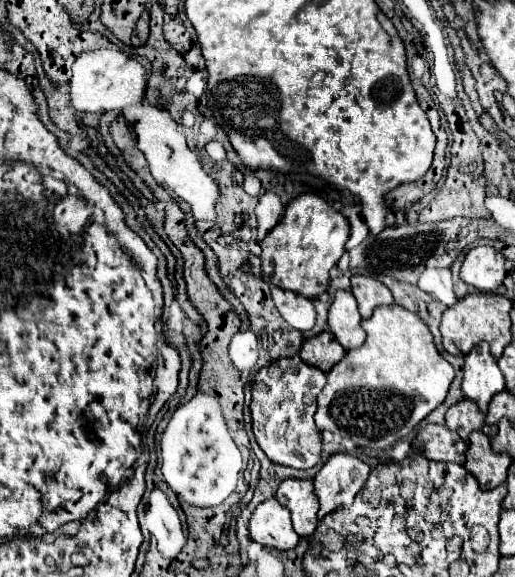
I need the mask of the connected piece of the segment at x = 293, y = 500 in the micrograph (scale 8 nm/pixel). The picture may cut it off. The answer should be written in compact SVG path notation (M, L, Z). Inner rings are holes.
M285 479L277 493L277 501L289 509L293 519L293 529L299 533L299 537L311 537L317 527L317 509L319 503L313 495L313 483L301 481L301 479Z

